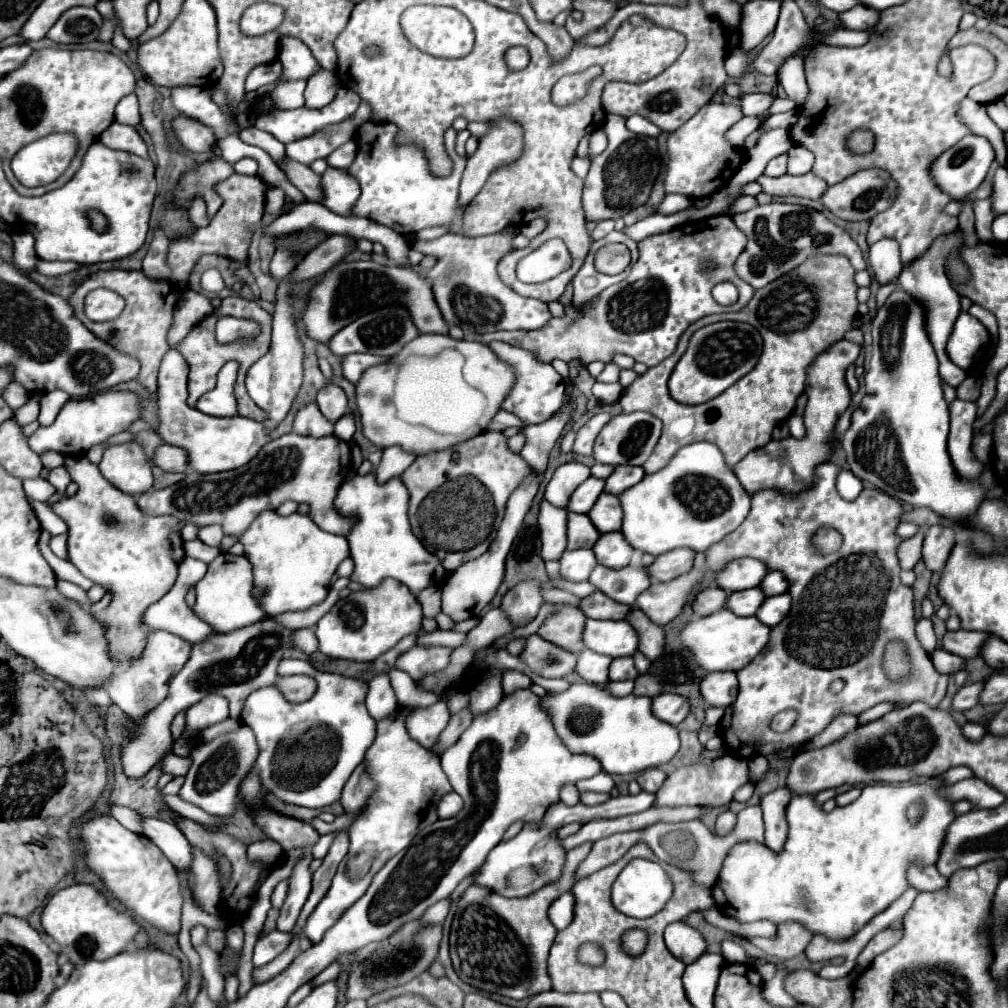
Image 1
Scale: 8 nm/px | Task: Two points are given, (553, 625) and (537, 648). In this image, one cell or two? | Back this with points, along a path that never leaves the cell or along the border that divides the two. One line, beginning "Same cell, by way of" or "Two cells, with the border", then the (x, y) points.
Two cells, with the border (537, 633), (545, 641), (553, 642), (569, 650), (569, 653), (578, 655)

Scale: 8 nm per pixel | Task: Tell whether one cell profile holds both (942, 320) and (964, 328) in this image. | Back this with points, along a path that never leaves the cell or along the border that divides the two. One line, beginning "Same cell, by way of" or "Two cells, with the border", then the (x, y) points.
Two cells, with the border (961, 312), (948, 338), (946, 352), (956, 366), (963, 368), (970, 374)

